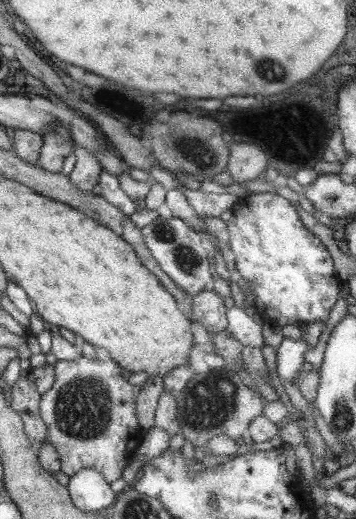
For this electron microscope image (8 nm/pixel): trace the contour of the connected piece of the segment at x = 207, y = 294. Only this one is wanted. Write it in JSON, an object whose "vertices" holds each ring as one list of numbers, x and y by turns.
{"vertices":[[209,287,193,298,192,313,188,317,193,322,197,320,202,327,215,334,228,327,227,311,224,299]]}

